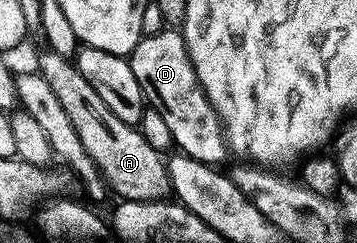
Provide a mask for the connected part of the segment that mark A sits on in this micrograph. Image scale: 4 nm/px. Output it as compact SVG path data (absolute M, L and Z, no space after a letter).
M42 50L36 70L44 78L44 82L52 86L60 106L64 106L64 114L68 114L80 142L84 142L84 150L97 165L103 179L113 191L115 188L122 195L123 201L164 200L171 195L170 179L161 153L148 144L135 125L120 122L120 118L116 118L112 110L108 110L104 98L100 98L100 94L96 94L92 86L88 86L88 78L80 74L73 59Z

